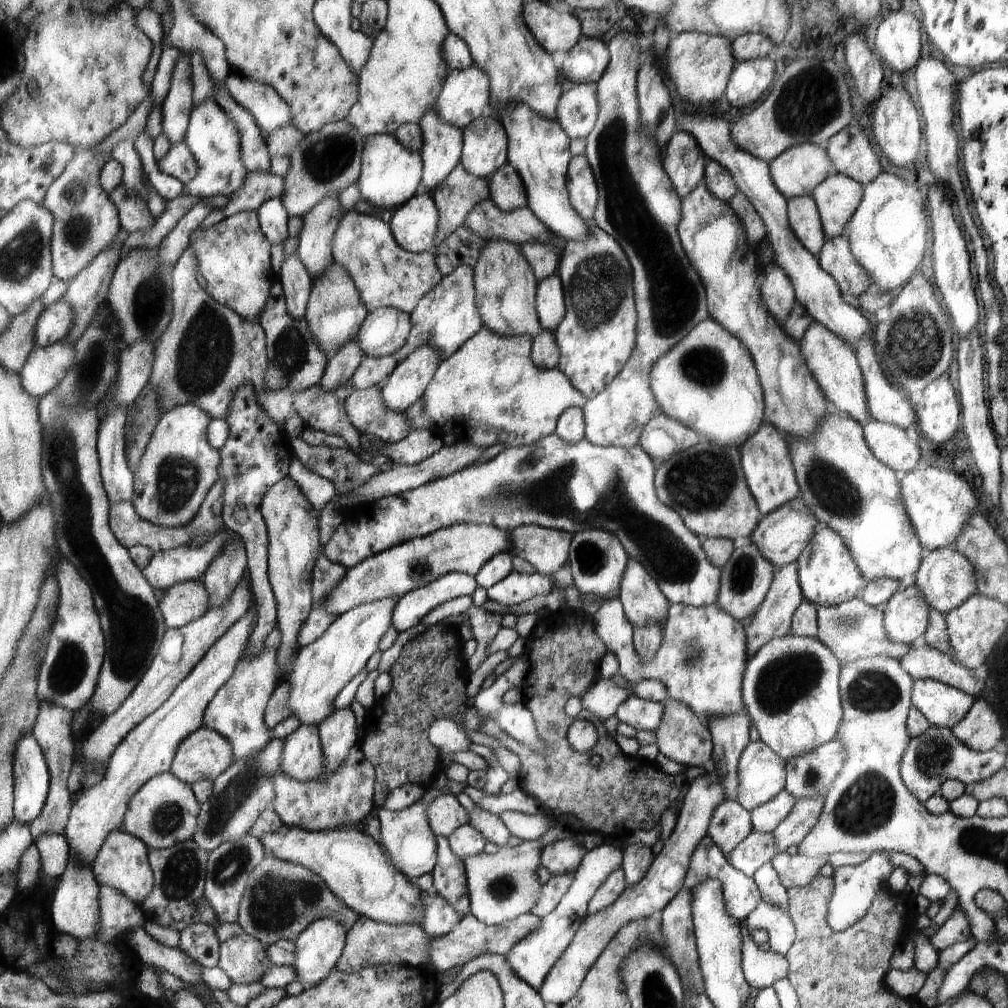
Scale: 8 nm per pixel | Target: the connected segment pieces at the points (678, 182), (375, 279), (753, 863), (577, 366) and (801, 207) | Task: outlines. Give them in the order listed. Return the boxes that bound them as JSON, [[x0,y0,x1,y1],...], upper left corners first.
[[662,130,705,198],[333,210,445,315],[726,831,778,877],[553,220,638,399],[788,195,826,258]]

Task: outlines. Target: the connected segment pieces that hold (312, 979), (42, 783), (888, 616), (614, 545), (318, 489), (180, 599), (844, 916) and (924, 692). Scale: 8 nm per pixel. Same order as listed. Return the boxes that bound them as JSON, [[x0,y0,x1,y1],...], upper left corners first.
[[292,918,346,989],[15,734,53,824],[880,585,929,647],[568,529,629,601],[289,453,336,508],[160,580,211,628],[829,852,894,932],[912,679,976,729]]

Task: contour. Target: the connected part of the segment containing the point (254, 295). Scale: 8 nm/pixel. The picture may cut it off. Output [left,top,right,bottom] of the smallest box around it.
[191,212,270,322]

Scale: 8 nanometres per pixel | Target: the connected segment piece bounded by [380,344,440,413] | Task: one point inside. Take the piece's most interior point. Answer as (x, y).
(407, 384)

